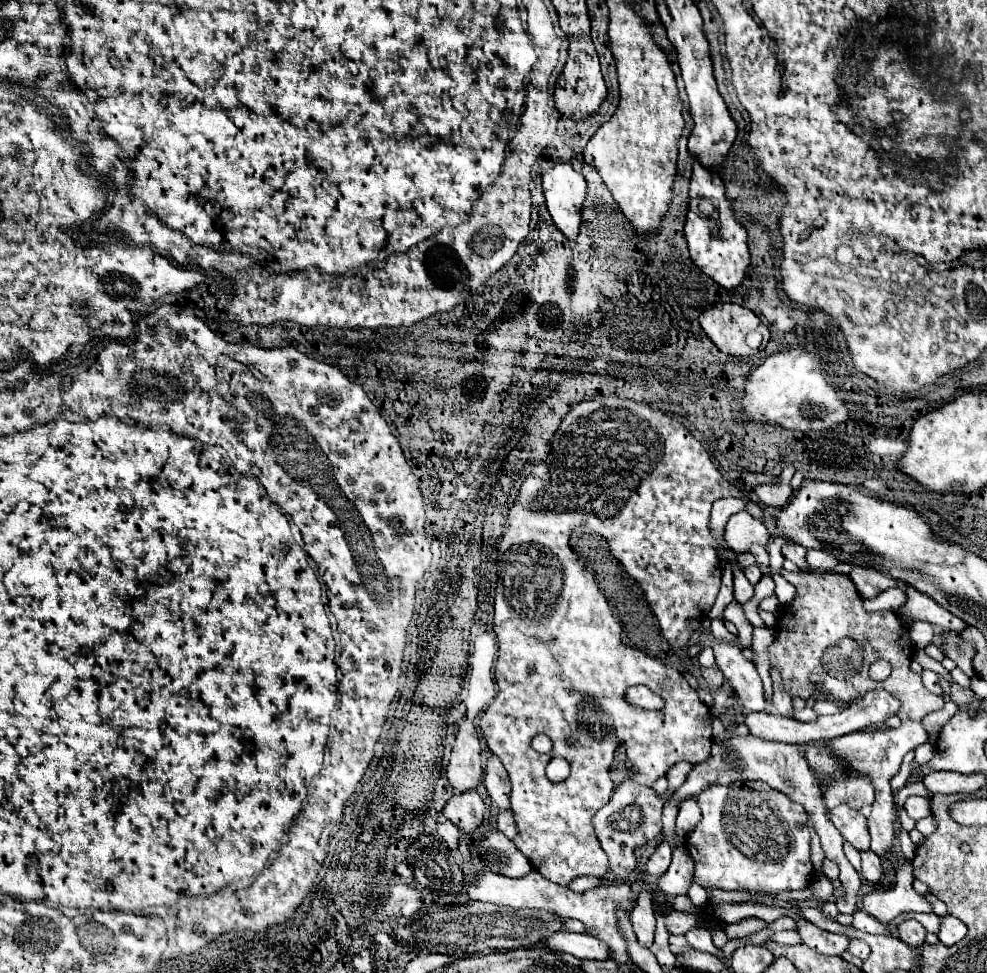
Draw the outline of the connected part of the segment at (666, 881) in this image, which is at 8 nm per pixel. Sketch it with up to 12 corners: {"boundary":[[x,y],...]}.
{"boundary":[[684,846],[672,852],[670,868],[658,878],[668,898],[686,894],[694,862]]}

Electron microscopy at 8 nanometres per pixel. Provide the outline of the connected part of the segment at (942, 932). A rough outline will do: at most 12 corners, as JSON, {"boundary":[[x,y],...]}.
{"boundary":[[954,916],[940,918],[938,938],[954,946],[968,928]]}

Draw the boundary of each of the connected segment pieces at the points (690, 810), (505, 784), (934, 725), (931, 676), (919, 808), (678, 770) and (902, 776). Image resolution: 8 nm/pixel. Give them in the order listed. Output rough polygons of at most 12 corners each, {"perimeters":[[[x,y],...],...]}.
{"perimeters":[[[694,798],[680,804],[676,834],[680,840],[696,828],[702,814]],[[492,752],[484,784],[500,810],[510,810],[510,778]],[[952,700],[922,720],[926,732],[942,728],[958,710]],[[930,670],[922,672],[924,686],[942,696],[940,678],[936,672]],[[912,796],[904,810],[914,820],[926,818],[930,812],[928,798]],[[678,762],[666,774],[672,792],[686,782],[694,766],[690,762]],[[914,752],[904,756],[898,774],[891,780],[894,793],[907,784],[913,771]]]}

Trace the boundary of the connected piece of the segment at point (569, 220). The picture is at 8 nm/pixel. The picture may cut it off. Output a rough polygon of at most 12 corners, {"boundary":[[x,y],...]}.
{"boundary":[[570,162],[542,174],[546,208],[574,242],[586,180]]}

